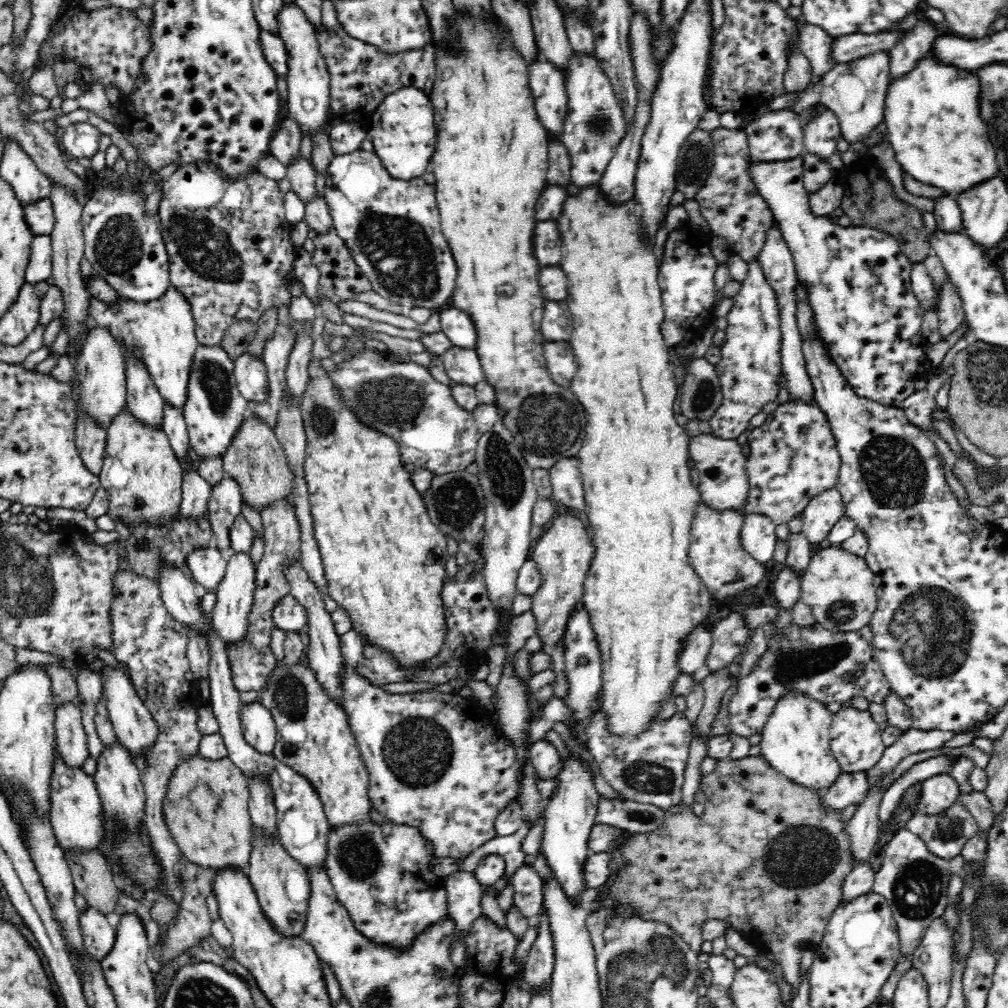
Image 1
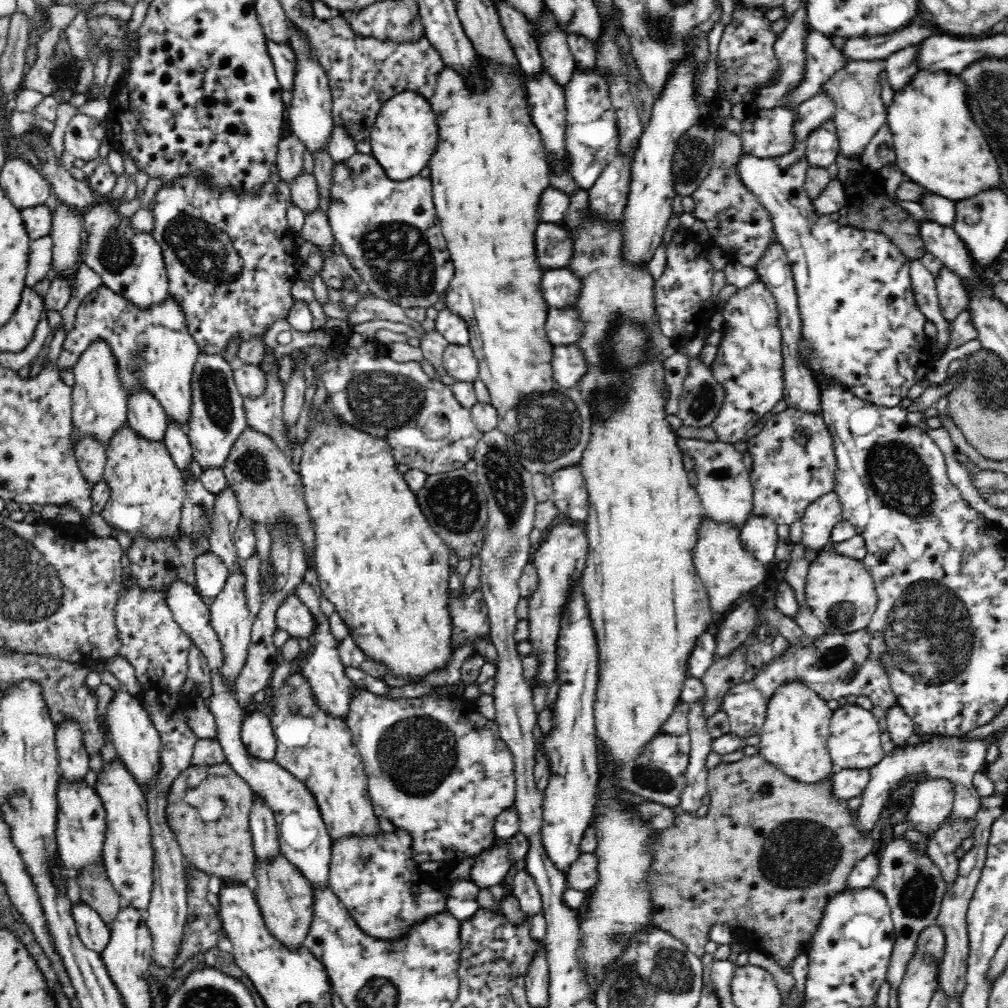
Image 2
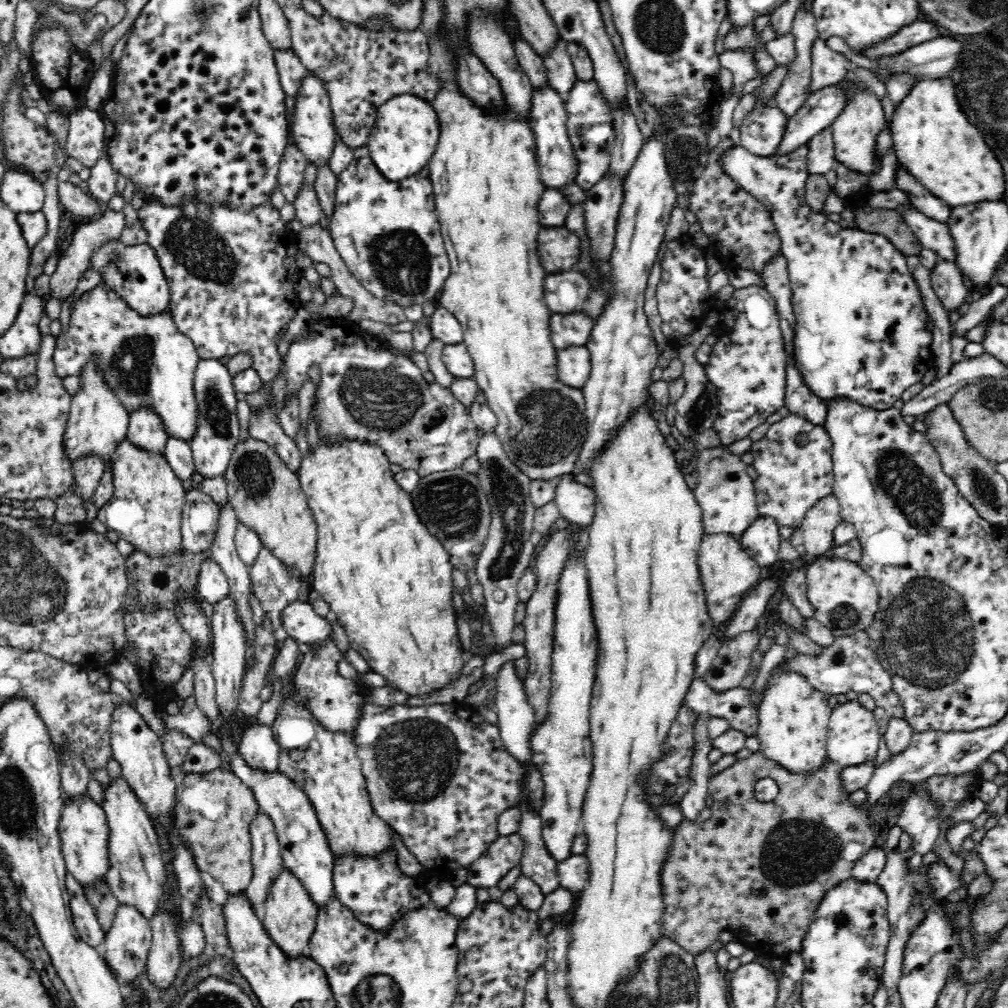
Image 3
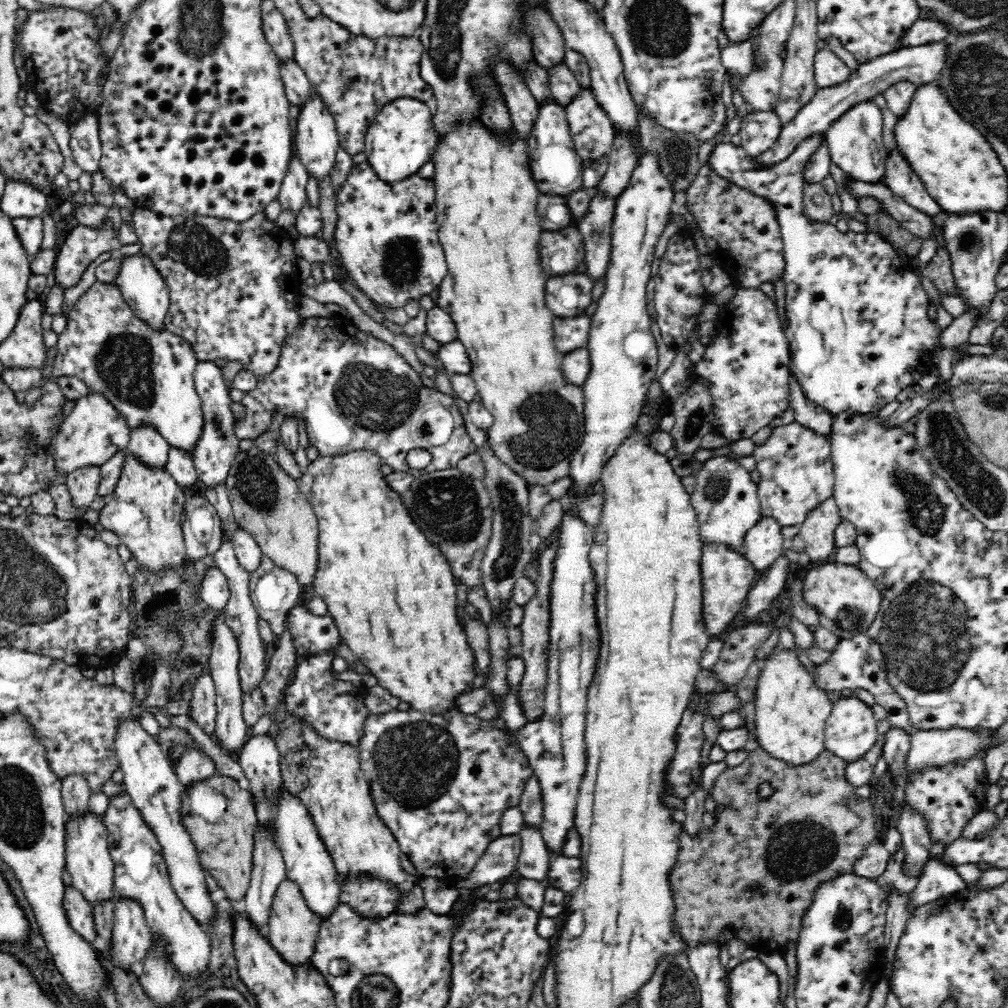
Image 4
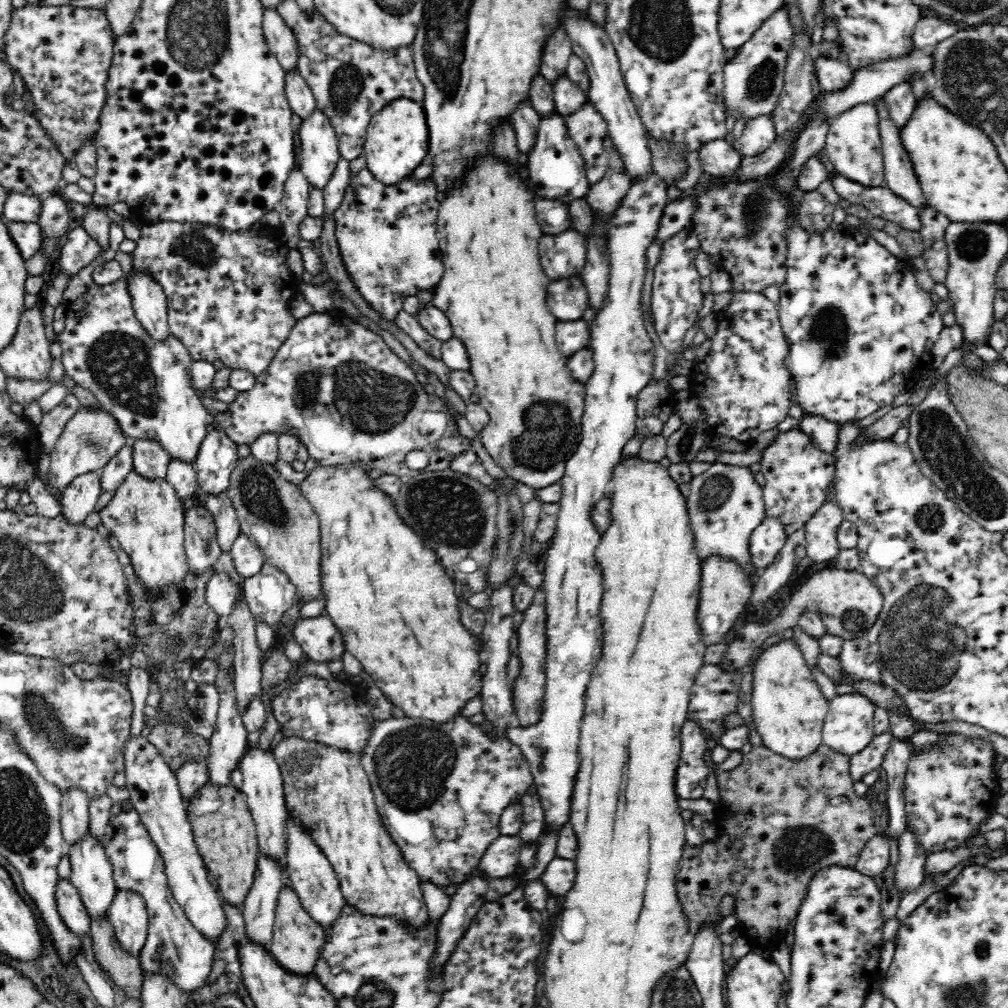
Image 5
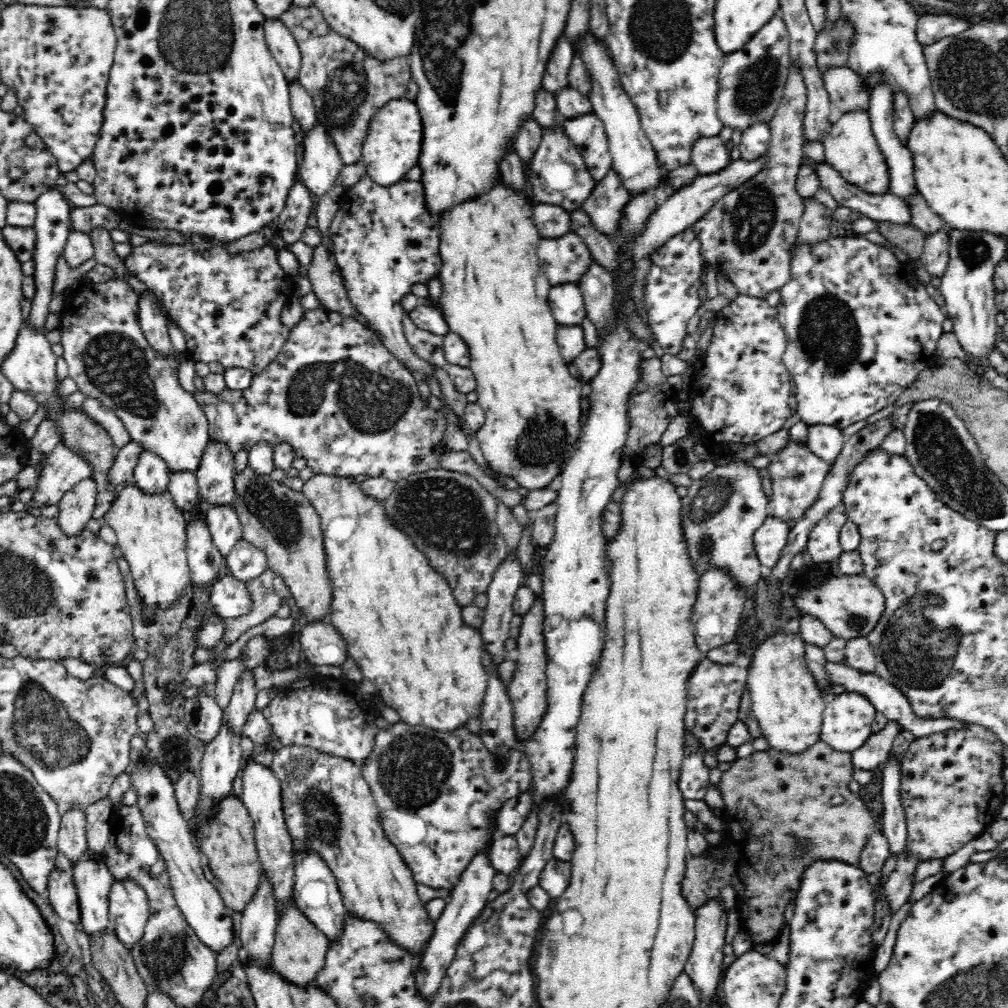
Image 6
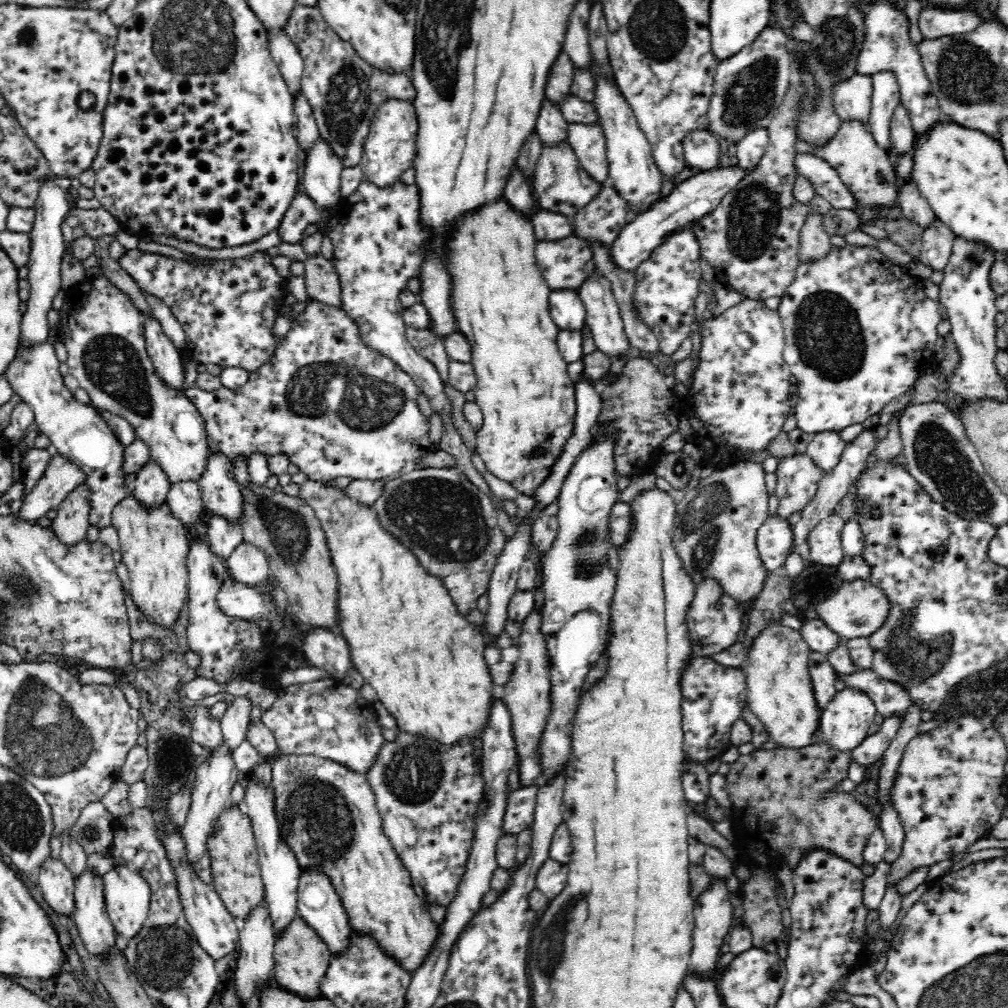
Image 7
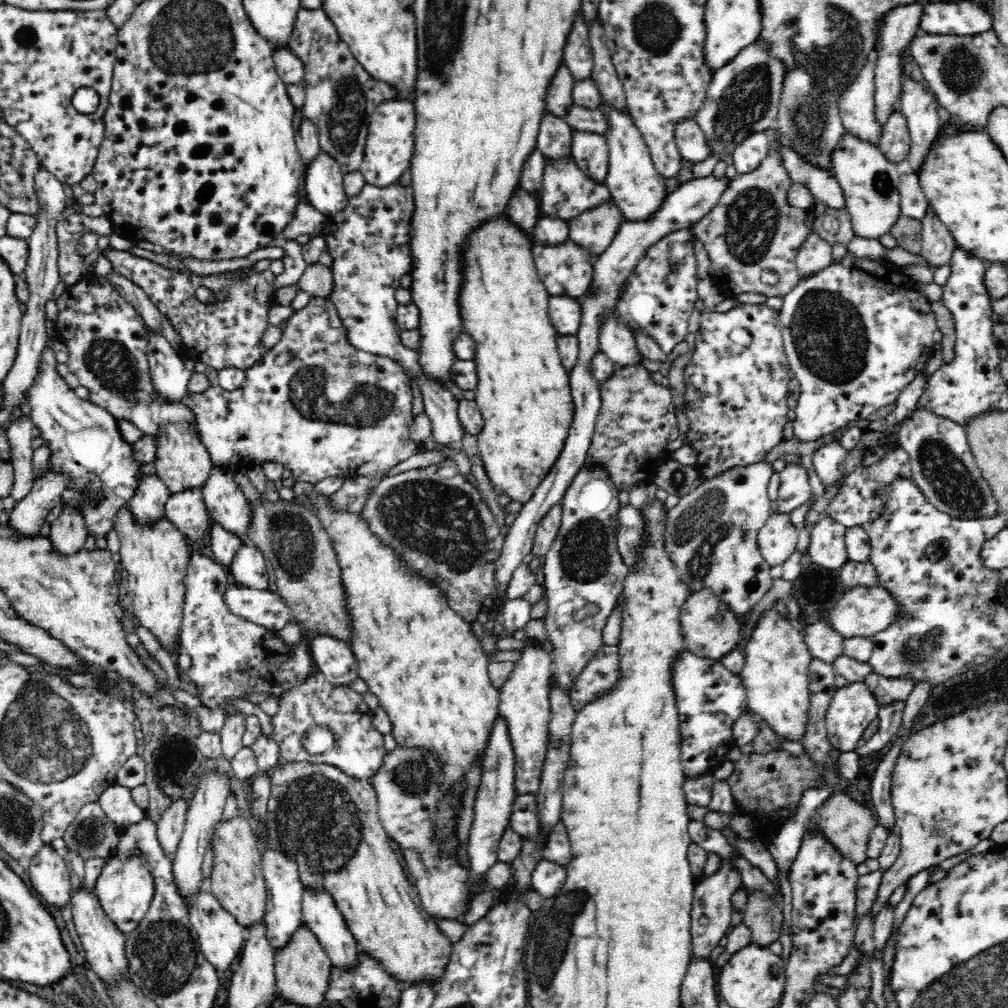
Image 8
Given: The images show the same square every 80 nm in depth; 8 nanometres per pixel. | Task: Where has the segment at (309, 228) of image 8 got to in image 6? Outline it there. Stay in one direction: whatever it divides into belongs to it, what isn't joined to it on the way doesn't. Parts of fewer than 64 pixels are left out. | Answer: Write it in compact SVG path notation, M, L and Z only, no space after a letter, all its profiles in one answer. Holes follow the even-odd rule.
M296 180L291 186L286 199L286 206L276 224L277 230L286 245L294 244L302 239L307 222L313 214L315 199L304 187L302 181Z

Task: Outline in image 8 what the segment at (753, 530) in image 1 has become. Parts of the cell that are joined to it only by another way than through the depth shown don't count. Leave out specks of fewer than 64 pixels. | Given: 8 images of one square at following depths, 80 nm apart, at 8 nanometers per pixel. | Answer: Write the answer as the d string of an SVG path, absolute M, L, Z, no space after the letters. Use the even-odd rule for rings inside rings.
M790 513L771 514L757 536L757 545L768 565L781 565L796 552L798 529L798 525L790 521Z

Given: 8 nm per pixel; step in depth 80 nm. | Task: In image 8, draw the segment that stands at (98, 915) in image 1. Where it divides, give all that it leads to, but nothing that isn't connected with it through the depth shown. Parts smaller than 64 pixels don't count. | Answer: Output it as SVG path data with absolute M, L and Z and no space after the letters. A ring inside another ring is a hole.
M44 843L30 858L26 871L34 890L56 907L71 902L72 887L63 853Z

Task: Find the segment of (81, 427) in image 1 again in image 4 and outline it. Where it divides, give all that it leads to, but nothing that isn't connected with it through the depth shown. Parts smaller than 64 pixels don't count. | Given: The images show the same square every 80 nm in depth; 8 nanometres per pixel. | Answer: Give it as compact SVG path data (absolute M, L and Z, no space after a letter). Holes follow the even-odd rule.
M86 467L82 470L76 470L74 474L70 474L70 476L64 478L72 506L76 509L83 510L82 514L91 510L90 504L99 495L100 481L100 467Z

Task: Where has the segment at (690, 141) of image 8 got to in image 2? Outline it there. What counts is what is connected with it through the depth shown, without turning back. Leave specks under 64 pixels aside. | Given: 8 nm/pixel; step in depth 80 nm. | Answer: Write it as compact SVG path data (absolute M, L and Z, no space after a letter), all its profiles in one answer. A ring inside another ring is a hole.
M804 142L800 143L790 152L777 157L758 158L752 153L741 149L740 158L736 162L738 177L740 177L741 182L752 191L756 199L761 203L761 206L769 213L777 241L784 249L791 263L791 272L794 278L794 285L796 285L796 298L798 299L798 313L800 313L802 363L804 363L806 369L810 369L810 373L812 373L812 377L814 377L814 381L816 381L820 392L828 383L836 383L850 391L854 396L876 406L886 408L898 406L900 400L906 398L908 390L914 384L918 384L918 382L922 382L922 380L927 378L926 374L932 370L934 362L938 359L932 352L932 340L926 337L924 331L927 318L920 310L913 291L909 274L911 260L884 234L880 234L877 231L856 229L850 225L840 226L838 222L833 222L830 216L816 212L813 202L805 193L805 178L808 167Z

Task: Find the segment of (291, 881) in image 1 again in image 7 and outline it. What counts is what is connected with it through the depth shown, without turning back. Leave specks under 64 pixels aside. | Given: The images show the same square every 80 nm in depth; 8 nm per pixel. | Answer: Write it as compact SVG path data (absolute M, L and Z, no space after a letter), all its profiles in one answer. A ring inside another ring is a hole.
M296 917L290 926L275 940L273 981L280 989L290 991L304 999L320 999L321 982L328 970L331 953L318 933L300 918Z

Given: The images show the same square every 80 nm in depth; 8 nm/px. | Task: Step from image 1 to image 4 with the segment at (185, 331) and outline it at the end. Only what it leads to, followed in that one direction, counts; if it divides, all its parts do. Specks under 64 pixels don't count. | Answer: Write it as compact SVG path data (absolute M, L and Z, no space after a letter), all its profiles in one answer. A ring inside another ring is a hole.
M96 281L78 299L67 314L66 329L57 339L58 354L54 358L54 376L76 376L90 392L104 395L110 405L126 419L132 432L138 427L152 427L172 448L192 454L204 428L202 401L195 389L194 370L198 359L190 344L164 329L155 332L140 320L125 302L117 284Z

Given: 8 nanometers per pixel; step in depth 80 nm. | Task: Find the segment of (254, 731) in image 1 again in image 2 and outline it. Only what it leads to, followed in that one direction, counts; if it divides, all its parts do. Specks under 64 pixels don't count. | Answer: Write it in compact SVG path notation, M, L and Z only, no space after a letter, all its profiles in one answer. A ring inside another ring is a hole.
M260 707L247 711L243 718L241 725L241 738L243 746L250 756L259 761L275 761L277 741L274 734L274 727L272 727L271 720L265 716Z

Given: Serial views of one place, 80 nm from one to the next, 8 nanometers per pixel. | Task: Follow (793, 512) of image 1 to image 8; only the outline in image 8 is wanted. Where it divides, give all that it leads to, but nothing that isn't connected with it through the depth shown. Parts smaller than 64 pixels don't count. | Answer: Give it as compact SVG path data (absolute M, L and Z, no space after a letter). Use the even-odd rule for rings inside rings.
M788 464L778 476L780 483L776 500L778 503L777 512L791 513L810 498L808 474L802 465Z

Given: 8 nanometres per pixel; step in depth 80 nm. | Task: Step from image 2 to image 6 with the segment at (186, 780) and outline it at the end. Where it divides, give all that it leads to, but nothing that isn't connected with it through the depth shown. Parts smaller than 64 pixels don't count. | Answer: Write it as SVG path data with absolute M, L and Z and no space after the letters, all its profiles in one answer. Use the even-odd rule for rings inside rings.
M230 795L214 808L215 814L197 832L199 848L208 857L216 876L216 884L224 904L234 913L240 913L257 893L263 868L255 845L254 823L240 797Z

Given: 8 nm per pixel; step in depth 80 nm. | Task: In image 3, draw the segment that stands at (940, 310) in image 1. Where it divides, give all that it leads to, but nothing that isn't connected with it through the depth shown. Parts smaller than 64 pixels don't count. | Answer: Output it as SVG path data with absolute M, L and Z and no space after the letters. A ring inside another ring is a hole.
M939 258L937 266L930 269L929 274L932 288L946 310L954 310L966 300L968 290L964 285L963 275L959 272L956 264Z

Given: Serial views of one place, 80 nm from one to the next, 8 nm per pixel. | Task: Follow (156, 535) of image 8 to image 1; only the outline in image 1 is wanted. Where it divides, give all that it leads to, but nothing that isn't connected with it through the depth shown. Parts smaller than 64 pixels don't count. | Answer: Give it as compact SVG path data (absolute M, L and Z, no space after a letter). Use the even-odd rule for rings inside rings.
M124 410L107 428L105 459L100 482L109 492L107 515L130 528L138 525L157 527L173 521L179 514L182 500L183 474L186 465L172 451L163 429L152 429Z

